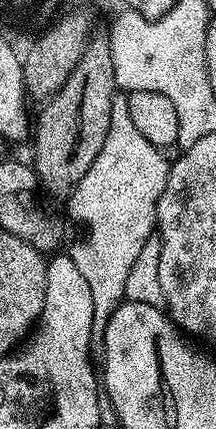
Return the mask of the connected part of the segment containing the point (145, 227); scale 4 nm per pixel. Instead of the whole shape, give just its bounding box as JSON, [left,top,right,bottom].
[67,97,170,357]

